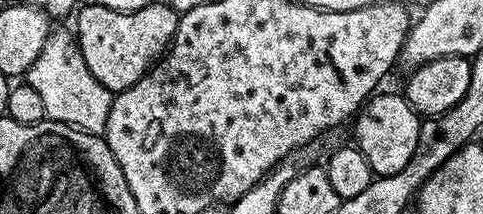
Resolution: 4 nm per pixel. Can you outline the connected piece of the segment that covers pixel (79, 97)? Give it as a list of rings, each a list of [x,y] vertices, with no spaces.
[[[74,31],[55,32],[48,35],[41,54],[37,54],[35,68],[47,68],[47,88],[45,87],[45,117],[79,128],[94,136],[103,136],[107,130],[107,119],[111,109],[113,94],[85,66],[85,58],[79,49],[79,42]]]

